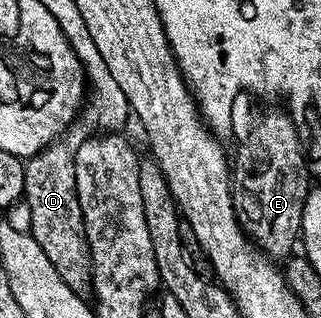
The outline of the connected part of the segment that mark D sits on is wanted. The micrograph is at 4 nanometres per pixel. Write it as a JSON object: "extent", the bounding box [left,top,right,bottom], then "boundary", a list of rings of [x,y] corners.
{"extent":[23,140,92,295],"boundary":[[[57,140],[44,150],[39,150],[32,158],[24,163],[24,185],[23,201],[28,202],[27,229],[32,238],[38,240],[38,248],[46,252],[46,260],[54,264],[54,272],[66,280],[66,284],[75,294],[87,295],[92,289],[92,249],[88,243],[86,224],[82,216],[82,204],[78,200],[78,188],[76,187],[76,159],[71,149],[63,146],[63,141]]]}

